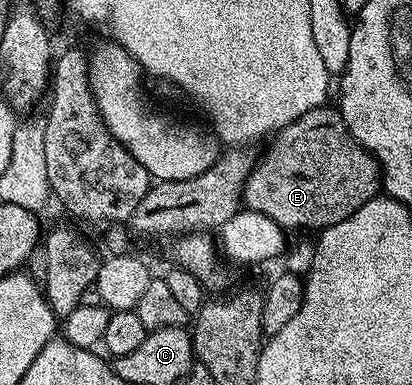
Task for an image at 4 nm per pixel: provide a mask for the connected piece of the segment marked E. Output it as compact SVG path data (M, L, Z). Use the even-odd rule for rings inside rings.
M318 105L310 109L310 113L302 113L298 121L286 125L281 131L275 132L268 152L257 158L250 177L244 186L243 206L249 211L257 211L269 215L280 227L313 227L316 233L330 225L338 225L338 221L346 221L366 201L377 198L382 191L380 165L373 155L362 145L354 141L348 131L344 118L335 106Z

